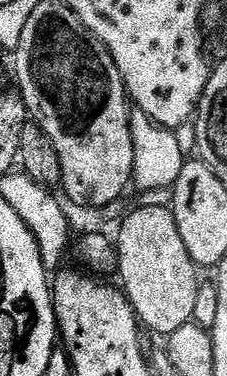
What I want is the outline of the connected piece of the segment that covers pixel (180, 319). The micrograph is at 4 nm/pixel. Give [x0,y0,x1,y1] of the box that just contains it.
[116,204,200,338]

